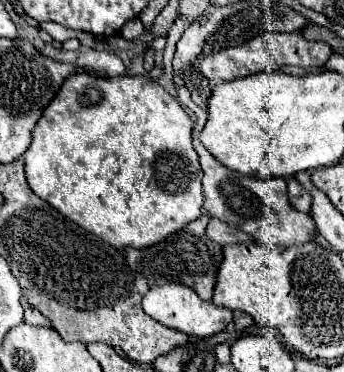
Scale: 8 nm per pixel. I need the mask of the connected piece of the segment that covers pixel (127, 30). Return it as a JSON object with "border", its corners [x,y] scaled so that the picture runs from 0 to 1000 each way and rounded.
{"border":[[[398,46],[398,51],[381,51],[363,73],[352,73],[352,94],[358,94],[369,110],[381,110],[381,105],[416,94],[416,89],[422,89],[422,73],[416,73],[416,62],[410,62],[404,46]]]}

